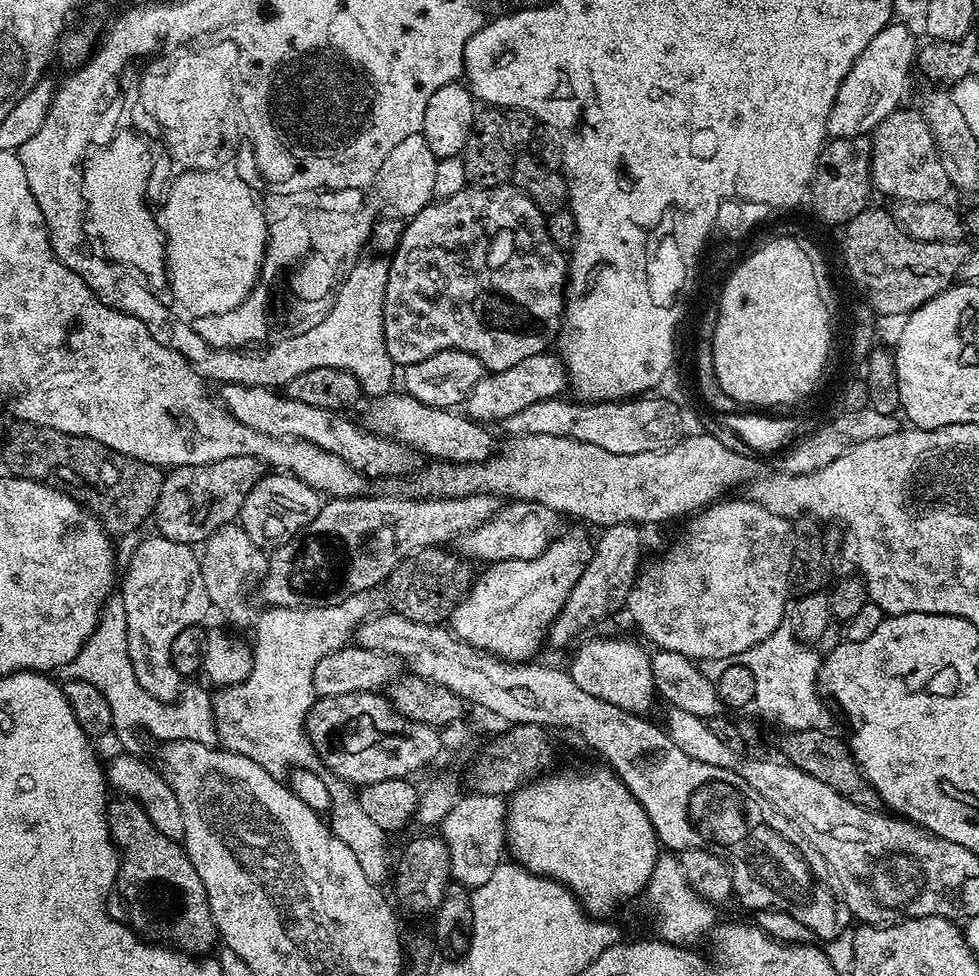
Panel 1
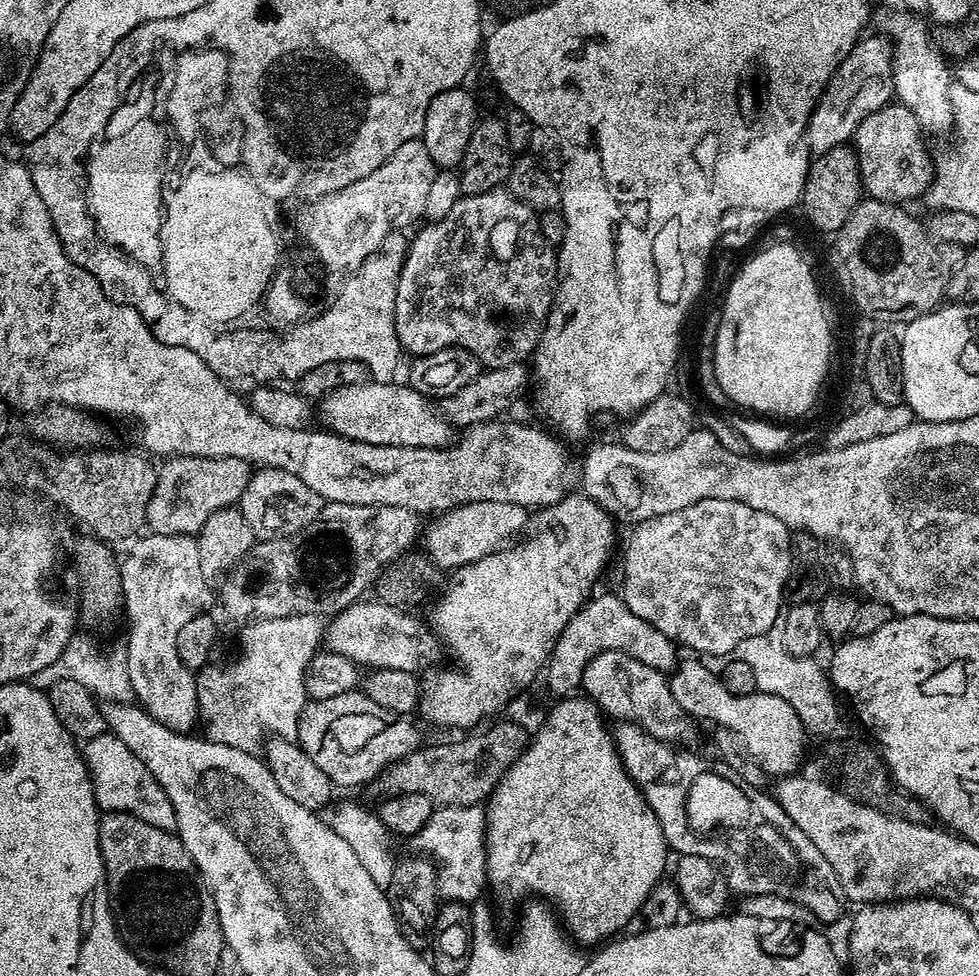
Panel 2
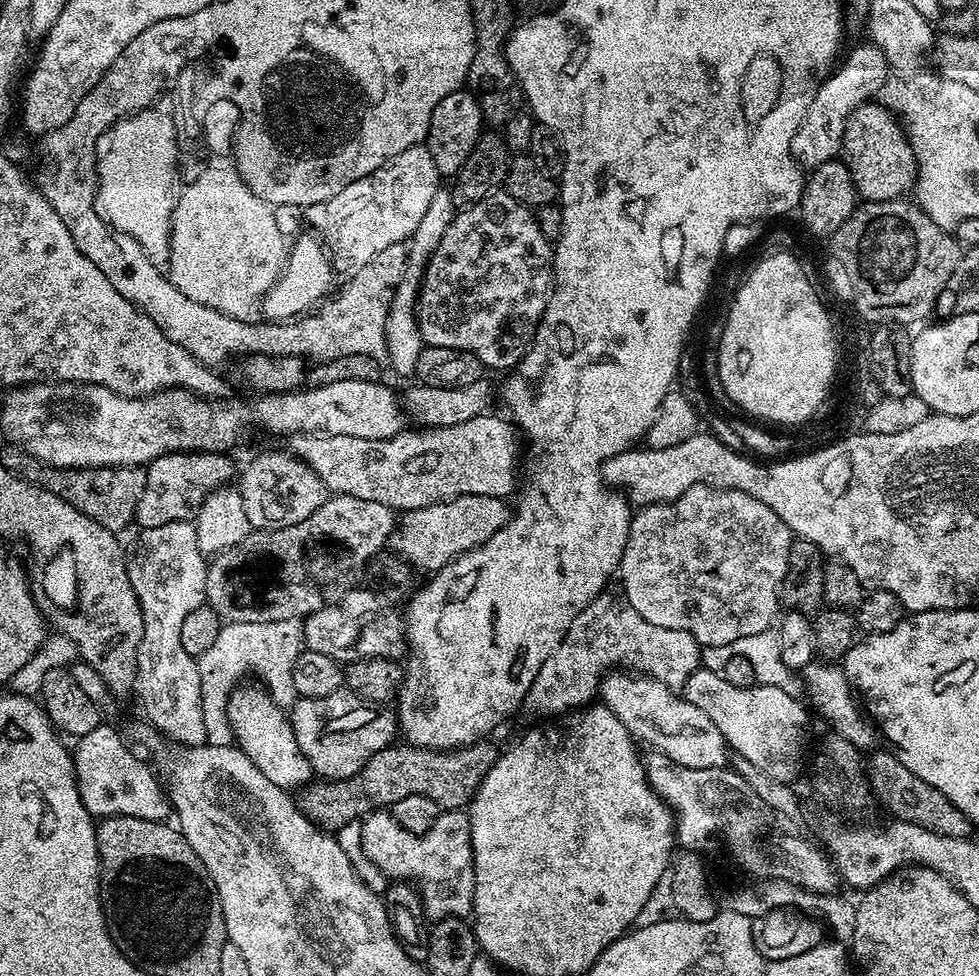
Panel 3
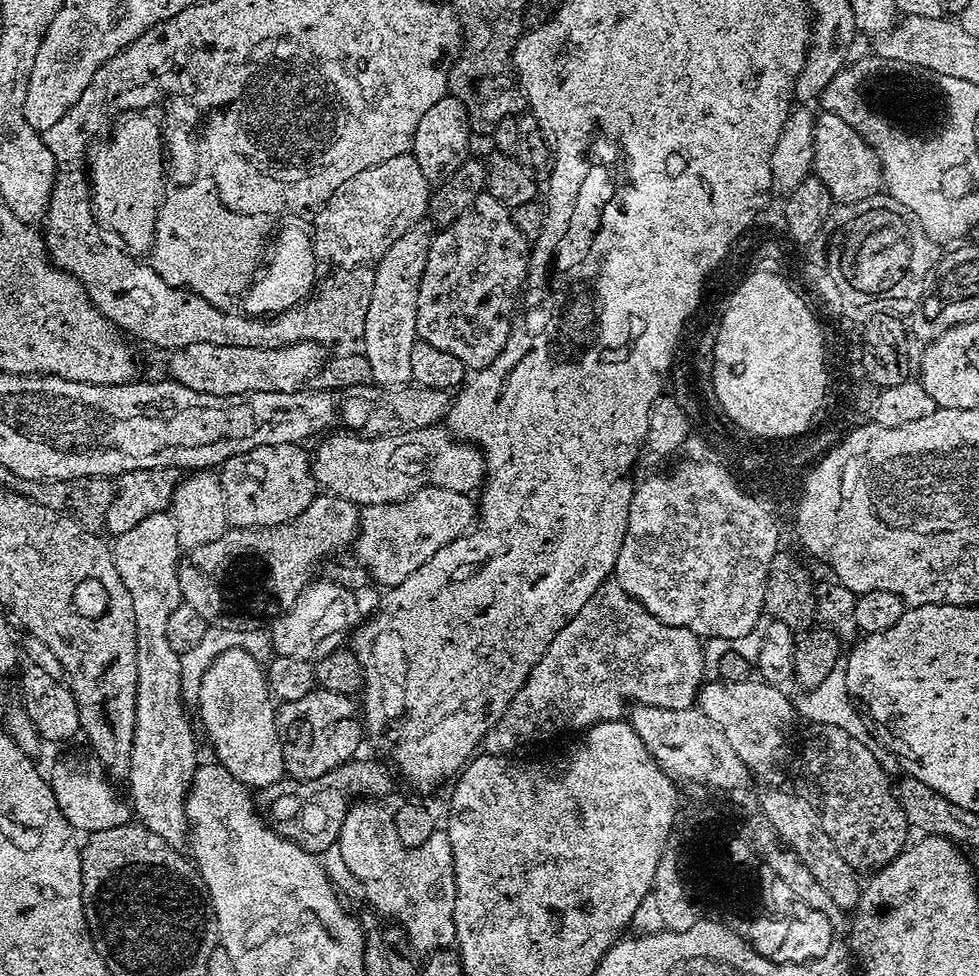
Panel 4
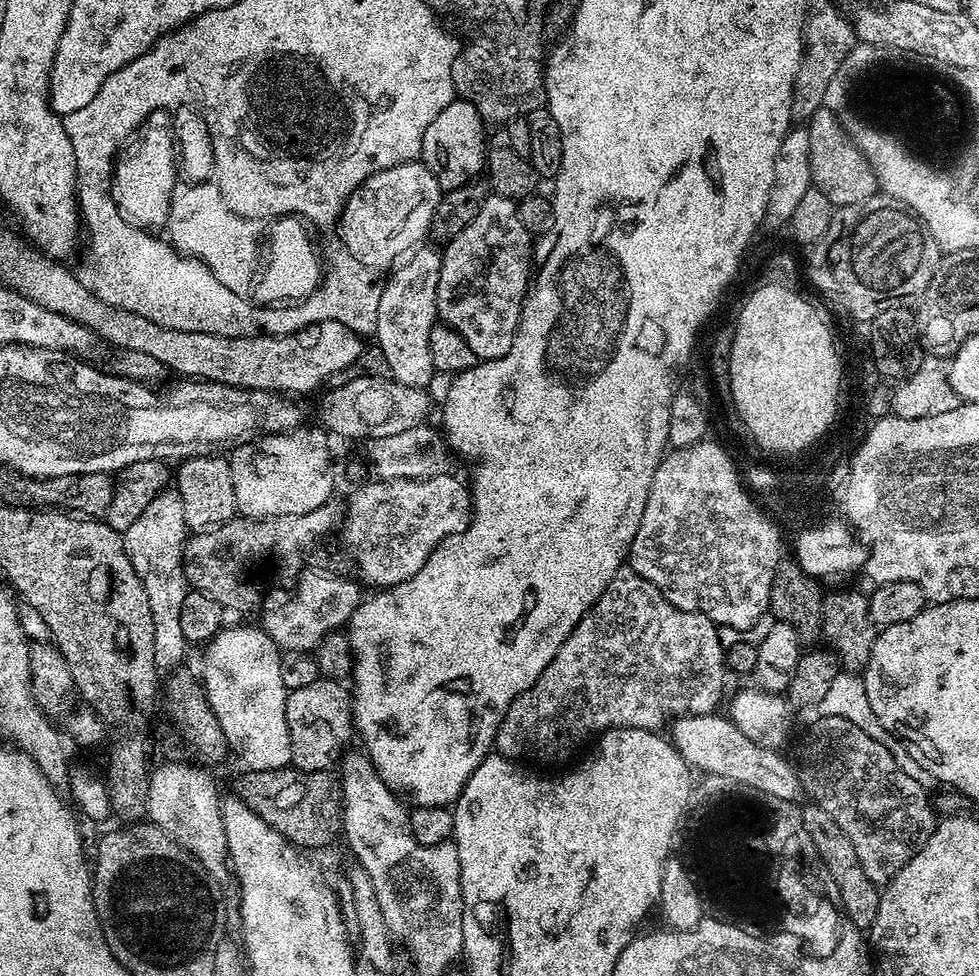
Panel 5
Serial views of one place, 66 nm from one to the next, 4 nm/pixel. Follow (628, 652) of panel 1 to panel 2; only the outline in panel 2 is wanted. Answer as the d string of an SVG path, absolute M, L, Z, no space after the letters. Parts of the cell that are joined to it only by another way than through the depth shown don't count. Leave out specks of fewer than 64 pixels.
M600 652L595 656L584 671L582 692L596 703L605 717L636 724L659 740L680 742L688 732L690 718L682 706L674 702L665 673L654 666L646 666L646 662L638 662L638 658L630 658L625 652Z

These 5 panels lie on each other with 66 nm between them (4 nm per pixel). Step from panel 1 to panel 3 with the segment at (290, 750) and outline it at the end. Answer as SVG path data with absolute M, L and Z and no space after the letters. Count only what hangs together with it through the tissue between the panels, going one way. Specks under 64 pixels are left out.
M295 620L282 622L234 622L225 623L220 629L214 646L198 657L202 678L202 710L204 734L209 744L226 744L233 739L227 708L228 699L237 687L236 680L248 671L257 672L264 679L266 689L274 703L291 706L298 697L294 690L292 667L302 651L302 628Z

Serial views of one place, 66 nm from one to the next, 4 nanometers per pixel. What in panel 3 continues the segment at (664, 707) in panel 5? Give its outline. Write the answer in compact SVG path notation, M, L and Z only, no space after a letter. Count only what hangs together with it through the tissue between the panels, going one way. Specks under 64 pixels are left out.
M623 611L596 612L592 620L575 620L554 654L542 662L542 670L538 670L538 678L534 678L523 707L536 716L556 718L573 710L583 710L597 699L602 677L613 670L631 670L667 688L683 689L690 674L701 667L700 643L682 630L666 630L654 626L654 622L646 622L642 614Z

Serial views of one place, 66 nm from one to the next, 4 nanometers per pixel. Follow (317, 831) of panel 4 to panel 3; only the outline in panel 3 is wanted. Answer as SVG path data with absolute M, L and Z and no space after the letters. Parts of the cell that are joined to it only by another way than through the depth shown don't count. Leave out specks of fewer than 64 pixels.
M487 739L476 741L475 744L451 750L429 750L427 748L414 748L407 742L393 743L390 748L383 748L374 754L358 771L344 780L329 780L327 782L312 782L307 785L298 796L301 812L320 830L336 830L344 828L351 820L359 821L370 812L391 809L392 805L402 802L402 798L410 798L410 794L422 794L430 798L444 810L460 810L471 801L476 788L482 778L494 766L498 757L498 749L488 744Z

